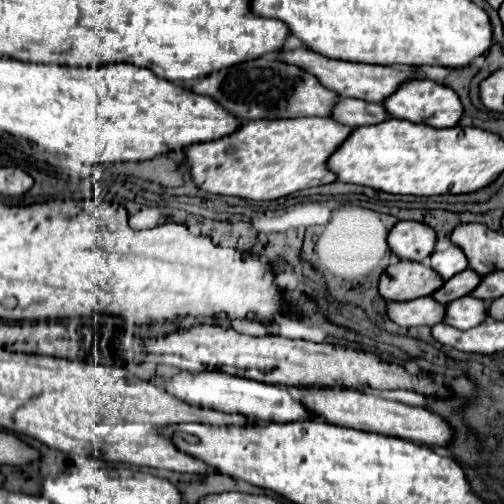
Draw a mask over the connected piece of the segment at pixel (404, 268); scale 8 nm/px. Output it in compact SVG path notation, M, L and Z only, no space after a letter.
M401 260L399 264L387 266L379 278L379 294L385 300L413 300L429 296L441 288L443 280L429 266L421 262Z

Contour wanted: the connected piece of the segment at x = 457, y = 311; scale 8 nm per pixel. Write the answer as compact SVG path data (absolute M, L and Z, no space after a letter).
M461 296L461 300L453 300L445 306L443 324L449 324L449 326L459 328L459 330L469 330L487 318L485 304L487 302L483 302L479 298Z

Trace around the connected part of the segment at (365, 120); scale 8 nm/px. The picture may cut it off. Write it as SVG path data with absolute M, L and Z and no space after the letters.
M339 98L331 110L331 118L345 126L357 128L367 124L379 124L387 120L389 114L385 112L385 108L381 108L381 104L369 104L357 98Z

